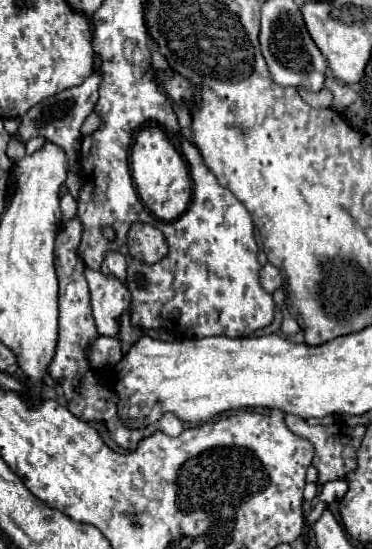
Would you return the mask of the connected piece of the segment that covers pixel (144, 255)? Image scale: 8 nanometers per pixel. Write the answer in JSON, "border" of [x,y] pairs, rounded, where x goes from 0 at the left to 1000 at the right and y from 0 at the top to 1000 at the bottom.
{"border":[[[360,406],[344,424],[344,454],[366,475],[403,483],[452,461],[452,443],[430,417],[398,406]]]}

